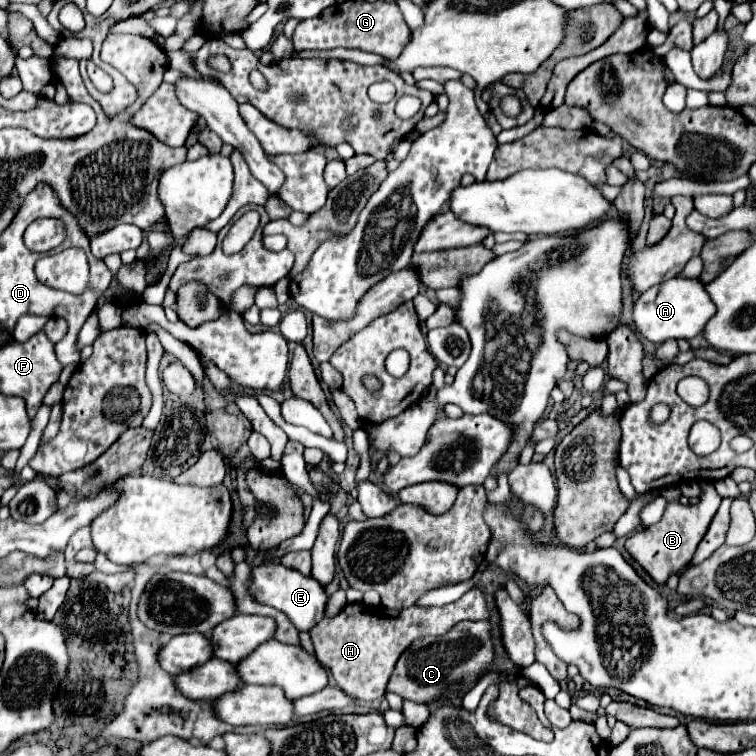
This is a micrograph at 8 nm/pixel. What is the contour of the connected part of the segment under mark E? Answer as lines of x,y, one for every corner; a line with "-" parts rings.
275,562
275,564
263,564
263,566
253,568
251,580
253,580
253,584
251,584
253,596
259,602
285,612
297,630
309,630
319,620
325,618
325,608
327,608
329,596
327,596
323,584
319,584
313,576
303,576
297,570
285,568
283,564

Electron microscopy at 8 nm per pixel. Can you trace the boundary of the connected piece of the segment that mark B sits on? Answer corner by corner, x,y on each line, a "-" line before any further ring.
702,484
703,494
698,504
683,505
679,502
681,498
681,490
679,486
667,486
663,490
663,498
667,500
667,508
661,516
661,520
649,528
643,528
641,532
633,532
627,542
625,548
631,554
631,558
659,584
665,586
669,576
673,574
681,574
689,562
691,556
695,554
699,542
703,540
713,516
717,512
722,498
717,493
713,484

